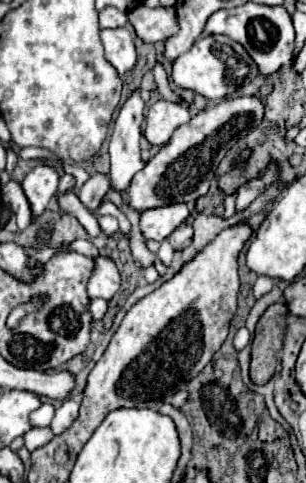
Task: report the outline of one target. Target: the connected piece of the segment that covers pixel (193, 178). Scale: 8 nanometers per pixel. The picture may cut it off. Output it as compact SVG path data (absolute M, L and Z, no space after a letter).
M250 96L222 100L216 106L198 112L186 126L178 128L170 142L160 148L160 152L150 158L150 162L132 178L130 190L124 194L124 198L128 198L130 206L138 212L154 206L164 206L166 202L196 202L208 192L216 166L226 156L226 152L236 146L240 138L246 138L262 122L262 118L262 102Z

